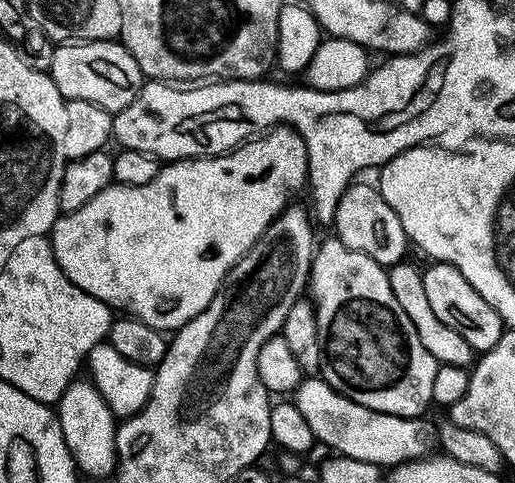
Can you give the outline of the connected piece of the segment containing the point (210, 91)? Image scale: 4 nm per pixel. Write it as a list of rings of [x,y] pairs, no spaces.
[[[421,48],[418,52],[409,52],[403,56],[390,56],[382,65],[371,67],[369,75],[359,84],[348,90],[335,92],[321,92],[309,86],[302,88],[289,88],[286,84],[273,84],[267,78],[219,80],[217,82],[202,82],[197,86],[155,86],[153,83],[143,83],[142,89],[124,106],[124,110],[113,113],[115,141],[119,140],[123,149],[145,152],[147,155],[157,157],[159,161],[193,160],[200,156],[220,156],[246,143],[247,140],[265,134],[279,126],[293,128],[302,140],[304,149],[304,164],[308,169],[308,192],[310,200],[314,203],[312,216],[319,225],[333,225],[336,206],[340,198],[350,187],[357,172],[365,168],[381,169],[389,165],[393,156],[410,149],[406,145],[408,134],[396,138],[392,134],[394,124],[400,120],[396,112],[404,108],[410,94],[420,86],[426,68],[440,56],[438,50]]]

